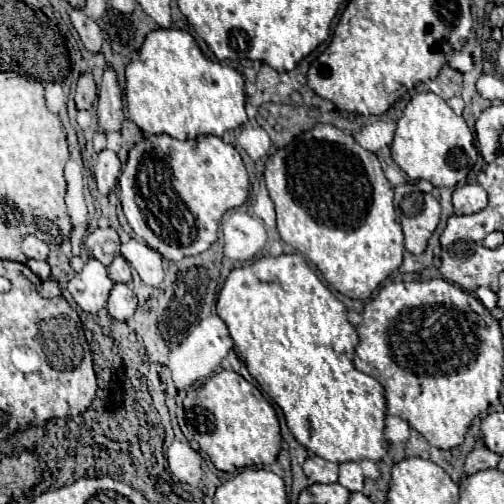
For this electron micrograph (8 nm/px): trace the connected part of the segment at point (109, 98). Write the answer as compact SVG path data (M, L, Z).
M108 67L104 71L104 81L98 93L98 131L112 133L122 129L124 111L122 111L122 91L118 87L116 73Z

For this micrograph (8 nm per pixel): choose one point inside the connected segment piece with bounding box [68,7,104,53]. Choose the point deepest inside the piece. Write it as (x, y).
(87, 28)

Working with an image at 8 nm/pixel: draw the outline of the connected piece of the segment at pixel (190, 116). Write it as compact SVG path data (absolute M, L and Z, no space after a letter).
M158 27L150 31L138 59L126 67L126 107L130 119L150 135L168 133L186 141L198 135L218 135L248 121L244 111L244 79L228 67L204 57L194 37L184 29Z

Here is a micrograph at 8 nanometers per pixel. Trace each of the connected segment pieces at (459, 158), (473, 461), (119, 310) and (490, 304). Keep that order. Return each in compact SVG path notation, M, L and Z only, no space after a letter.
M428 91L416 93L408 101L402 117L396 123L390 155L414 181L426 179L434 187L456 187L466 179L468 171L476 163L478 151L474 147L474 135L470 133L464 117L456 115L442 97Z
M478 447L474 451L468 453L466 457L466 463L464 463L464 473L466 475L474 475L476 471L482 471L482 469L492 469L498 465L498 455L484 449L484 447Z
M114 283L110 297L108 297L108 303L106 303L110 317L116 321L128 321L128 319L132 319L136 305L138 305L138 299L136 299L134 291L130 289L130 285Z
M480 287L480 289L476 291L476 297L484 303L486 309L494 309L494 307L496 307L496 293L492 293L492 289Z

